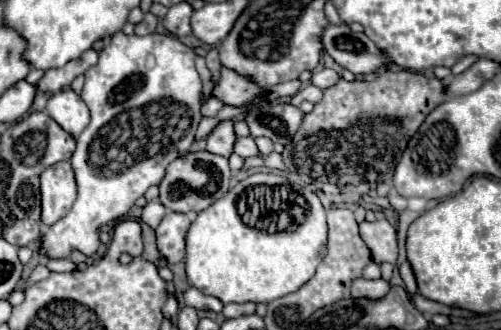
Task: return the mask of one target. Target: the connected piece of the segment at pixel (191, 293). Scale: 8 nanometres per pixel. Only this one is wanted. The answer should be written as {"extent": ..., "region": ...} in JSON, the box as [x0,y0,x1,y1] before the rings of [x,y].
{"extent":[185,287,223,311],"region":[[[187,287],[185,291],[185,305],[189,307],[195,307],[195,309],[209,309],[209,311],[221,311],[223,309],[223,303],[215,297],[209,297],[209,295],[203,295],[199,289],[195,287]]]}

